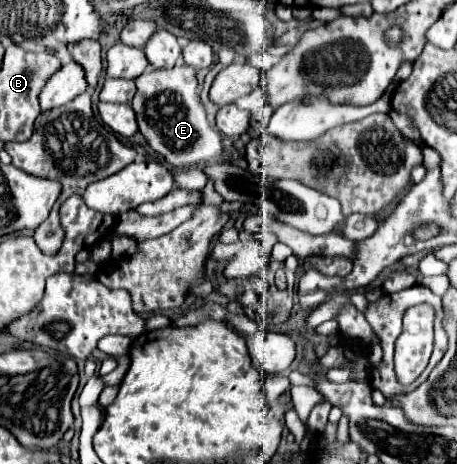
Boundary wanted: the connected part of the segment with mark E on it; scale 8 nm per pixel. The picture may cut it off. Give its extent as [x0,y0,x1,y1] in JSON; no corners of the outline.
[132,66,224,168]

